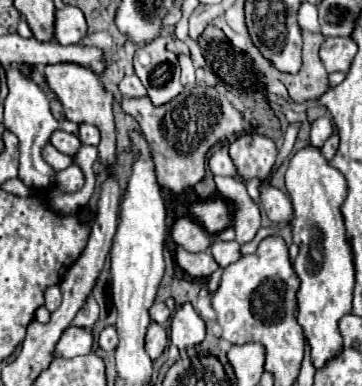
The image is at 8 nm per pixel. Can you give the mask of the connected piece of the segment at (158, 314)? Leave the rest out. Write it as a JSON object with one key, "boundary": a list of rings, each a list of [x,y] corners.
{"boundary":[[[156,302],[152,308],[150,308],[150,316],[152,316],[152,320],[154,322],[158,322],[158,324],[162,324],[162,326],[166,326],[166,322],[170,320],[170,310],[168,310],[168,306],[164,304],[164,302]]]}

